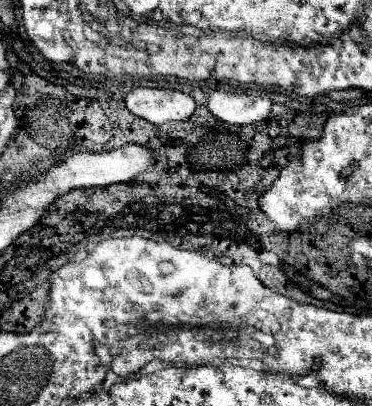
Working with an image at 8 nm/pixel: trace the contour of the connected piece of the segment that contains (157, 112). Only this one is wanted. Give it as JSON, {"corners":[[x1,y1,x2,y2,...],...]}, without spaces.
{"corners":[[135,87,125,95,125,103,133,115,153,125,185,121,195,111,195,101,189,95,173,89]]}

